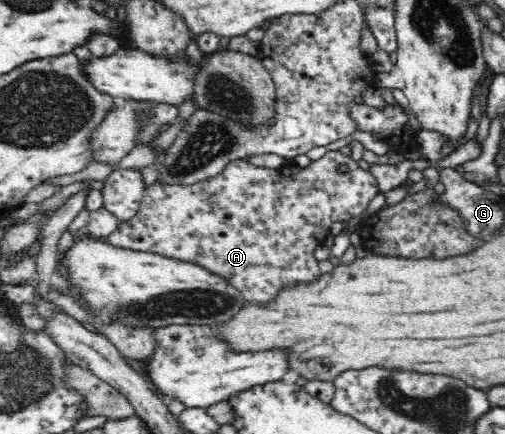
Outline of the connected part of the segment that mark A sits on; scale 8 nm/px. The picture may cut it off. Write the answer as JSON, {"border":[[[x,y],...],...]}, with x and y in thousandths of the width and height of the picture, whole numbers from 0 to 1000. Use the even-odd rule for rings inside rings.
{"border":[[[651,346],[636,366],[618,371],[604,387],[588,382],[578,371],[554,380],[552,387],[533,387],[517,380],[501,380],[493,376],[489,366],[465,369],[455,371],[436,401],[382,426],[327,426],[319,419],[309,419],[309,424],[289,431],[275,482],[265,500],[251,509],[238,512],[232,532],[218,537],[208,548],[208,555],[244,574],[305,583],[331,594],[394,611],[434,636],[434,641],[446,641],[450,654],[457,654],[457,659],[465,661],[465,666],[481,677],[481,689],[489,689],[489,694],[509,694],[509,698],[529,698],[529,694],[545,689],[545,680],[549,680],[564,657],[572,657],[572,652],[628,647],[628,638],[636,634],[636,622],[628,611],[630,599],[620,590],[624,569],[628,565],[642,565],[646,546],[655,537],[655,518],[659,518],[663,509],[685,514],[693,505],[715,495],[727,477],[731,477],[733,463],[749,442],[750,429],[745,408],[731,392],[711,385],[707,373],[695,366],[693,359],[675,355],[671,346]]]}

